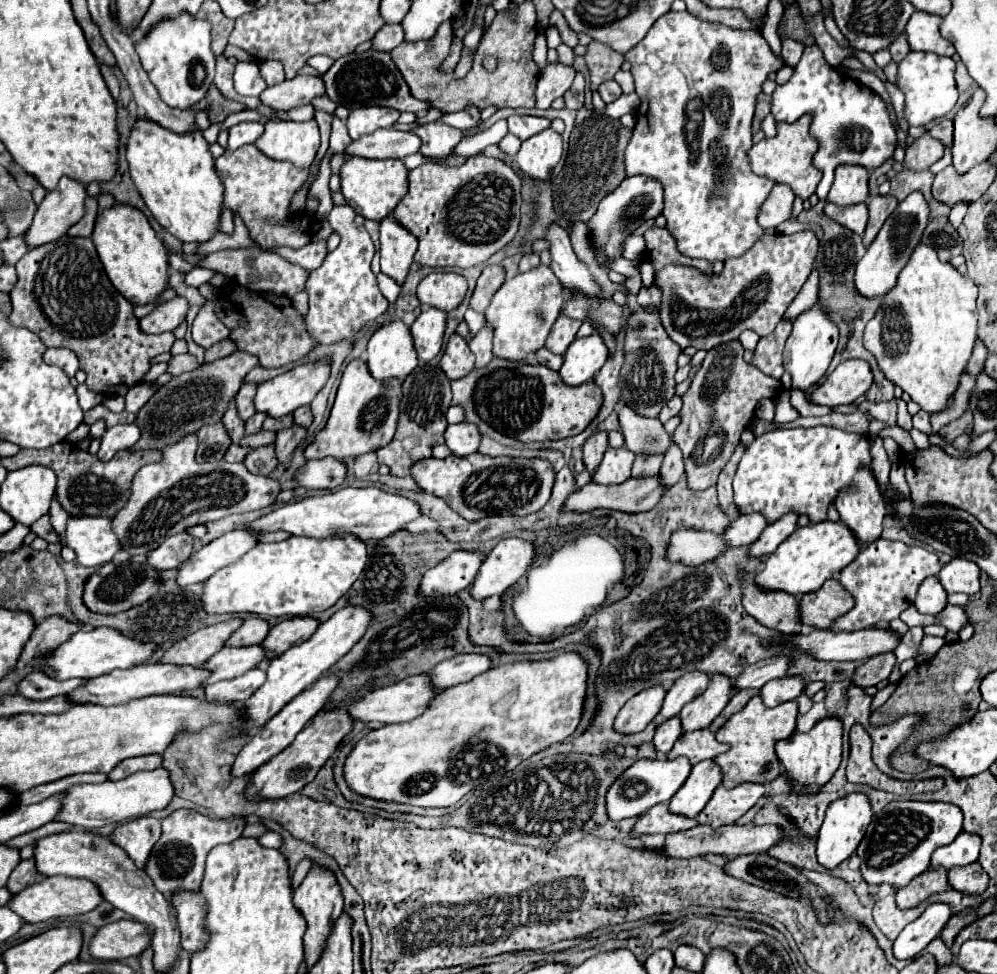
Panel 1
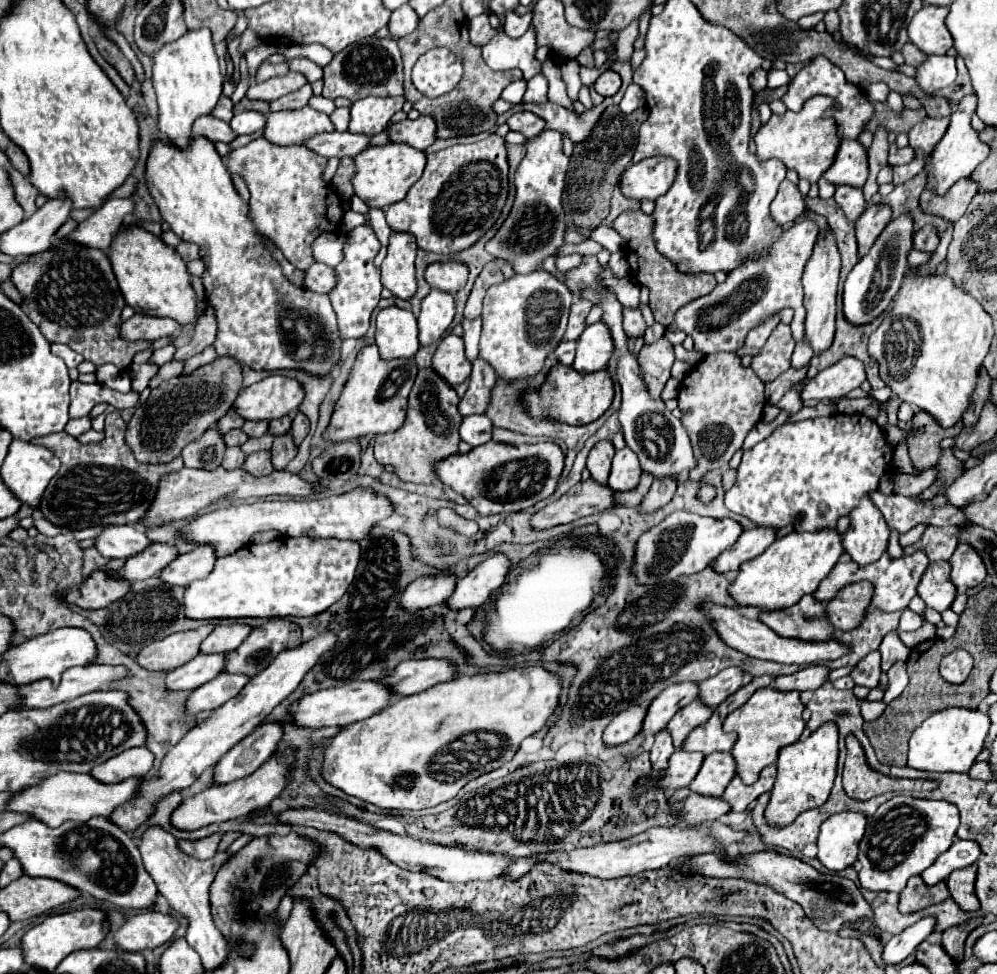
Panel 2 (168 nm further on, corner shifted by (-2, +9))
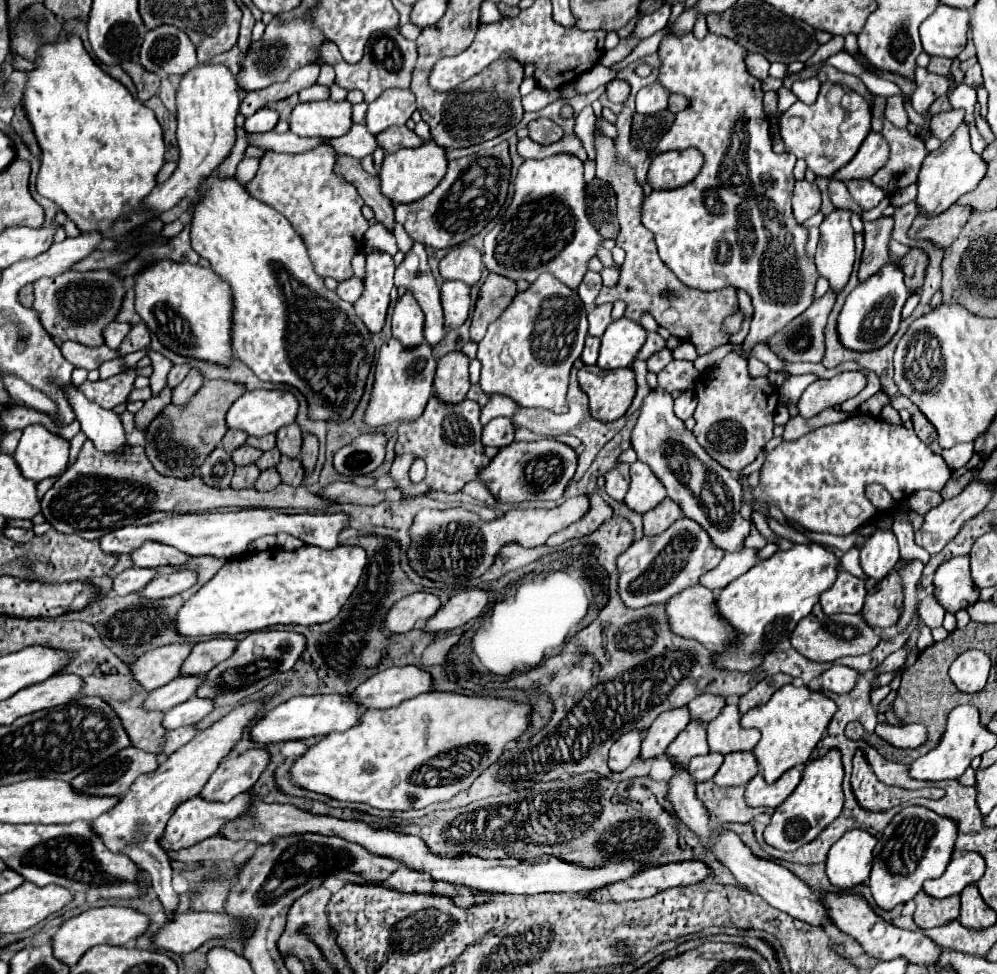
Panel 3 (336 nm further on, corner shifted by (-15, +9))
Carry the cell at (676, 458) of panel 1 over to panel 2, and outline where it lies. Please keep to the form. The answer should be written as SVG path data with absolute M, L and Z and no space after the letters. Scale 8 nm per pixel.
M673 479L653 481L649 493L645 495L645 499L639 505L639 511L641 513L655 513L655 511L659 511L661 507L665 507L673 499L675 489L677 489L677 485L675 485Z

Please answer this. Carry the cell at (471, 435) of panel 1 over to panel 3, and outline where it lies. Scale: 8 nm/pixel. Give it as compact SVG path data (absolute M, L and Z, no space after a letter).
M496 417L482 429L482 443L494 447L506 447L514 441L514 425L506 417Z

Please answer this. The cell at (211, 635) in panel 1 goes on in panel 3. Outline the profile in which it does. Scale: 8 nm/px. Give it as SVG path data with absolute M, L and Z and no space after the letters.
M174 643L146 651L132 665L134 679L142 683L142 687L146 687L148 691L170 683L180 675L180 667L184 659L190 655L192 647L192 643Z

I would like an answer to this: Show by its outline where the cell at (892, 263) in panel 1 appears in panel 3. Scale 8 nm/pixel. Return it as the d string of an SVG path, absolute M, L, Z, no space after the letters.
M896 261L886 263L876 275L858 283L856 289L850 291L846 303L838 317L838 335L844 347L854 351L870 351L886 345L892 335L898 331L900 313L908 297L908 287L904 283L904 271Z

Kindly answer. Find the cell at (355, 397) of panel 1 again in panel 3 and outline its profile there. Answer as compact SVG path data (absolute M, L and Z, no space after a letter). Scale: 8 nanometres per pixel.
M390 339L380 347L380 355L376 361L374 373L374 387L364 411L364 423L372 429L384 427L396 421L416 421L432 393L432 381L436 373L436 359L432 357L432 349L422 343L420 347L404 349L400 341Z

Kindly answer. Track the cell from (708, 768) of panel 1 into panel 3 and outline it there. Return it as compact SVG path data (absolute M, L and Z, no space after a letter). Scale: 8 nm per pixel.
M728 753L724 763L714 775L714 785L718 787L738 787L746 785L758 773L758 763L752 753Z

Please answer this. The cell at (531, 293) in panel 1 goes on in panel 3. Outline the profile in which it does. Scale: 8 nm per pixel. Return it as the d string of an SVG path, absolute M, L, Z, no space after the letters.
M540 275L526 291L516 293L512 303L504 309L504 313L488 327L486 337L478 343L478 359L482 361L480 387L486 395L502 393L512 397L522 407L544 407L556 413L566 411L566 389L568 389L568 373L574 361L580 357L584 339L588 331L586 307L580 301L578 293L568 285L556 281L554 275Z

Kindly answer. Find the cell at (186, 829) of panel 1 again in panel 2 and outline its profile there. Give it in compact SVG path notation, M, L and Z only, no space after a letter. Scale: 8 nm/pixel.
M221 833L217 835L211 835L211 837L205 837L201 841L181 841L179 843L179 849L195 859L211 859L217 851L217 845L221 841Z

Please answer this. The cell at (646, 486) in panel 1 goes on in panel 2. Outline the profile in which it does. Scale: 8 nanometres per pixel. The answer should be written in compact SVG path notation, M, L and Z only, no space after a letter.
M587 479L571 487L557 501L533 513L531 527L535 531L551 529L555 525L571 523L579 517L601 513L603 509L609 509L609 507L613 507L613 491L609 487L595 483L593 479Z

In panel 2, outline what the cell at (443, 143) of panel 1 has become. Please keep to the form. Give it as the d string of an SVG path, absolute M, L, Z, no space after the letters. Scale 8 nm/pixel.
M419 117L415 121L405 119L387 127L389 141L407 143L419 151L425 151L435 141L435 121L431 117Z

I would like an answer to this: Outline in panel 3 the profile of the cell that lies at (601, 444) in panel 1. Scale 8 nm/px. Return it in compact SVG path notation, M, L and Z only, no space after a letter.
M618 463L614 469L610 469L606 473L606 493L616 499L622 501L626 491L628 491L628 483L630 483L630 475L628 475L628 463Z

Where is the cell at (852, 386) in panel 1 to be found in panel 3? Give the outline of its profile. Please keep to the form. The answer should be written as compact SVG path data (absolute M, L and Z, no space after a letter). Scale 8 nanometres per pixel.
M844 371L832 379L816 379L800 397L798 411L802 417L814 417L826 407L836 407L850 397L856 397L868 383L862 371Z

